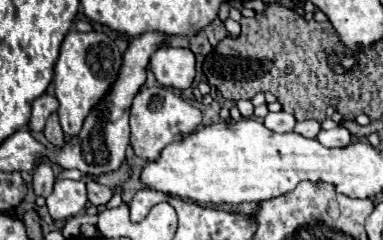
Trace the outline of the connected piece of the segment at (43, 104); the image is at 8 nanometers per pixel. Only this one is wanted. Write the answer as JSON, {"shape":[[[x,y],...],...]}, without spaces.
{"shape":[[[44,93],[42,97],[38,97],[32,103],[32,119],[30,119],[30,129],[32,131],[44,131],[46,119],[50,117],[50,113],[54,113],[58,109],[58,101],[54,95]]]}

